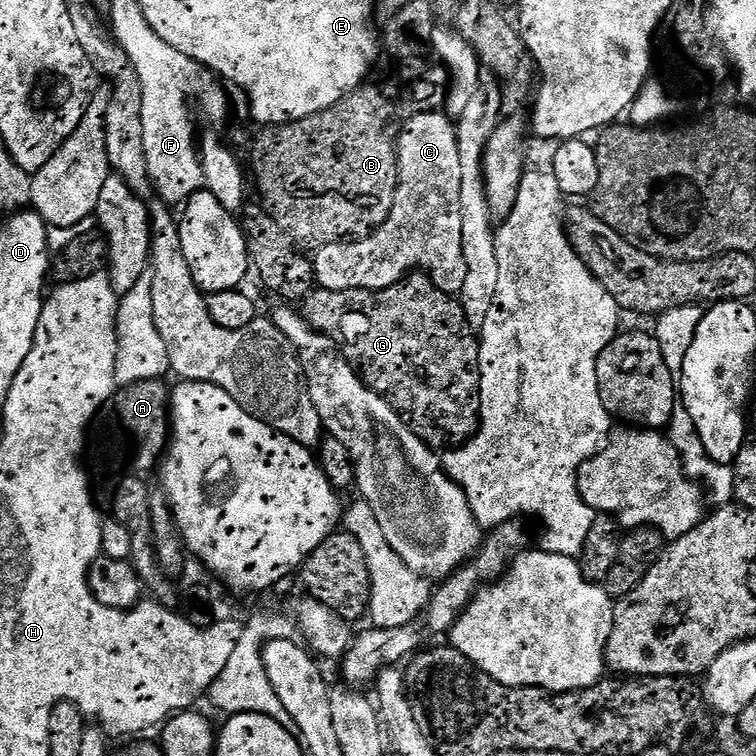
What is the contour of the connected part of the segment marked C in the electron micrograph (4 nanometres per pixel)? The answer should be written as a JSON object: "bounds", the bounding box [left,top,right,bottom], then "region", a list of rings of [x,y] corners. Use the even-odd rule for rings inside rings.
{"bounds":[315,111,466,294],"region":[[[443,111],[416,112],[403,125],[396,154],[400,158],[400,181],[394,194],[394,206],[386,222],[375,232],[351,242],[326,244],[315,249],[316,284],[326,290],[388,288],[409,272],[422,271],[444,292],[459,294],[466,282],[466,258],[462,258],[462,158],[457,125]]]}

